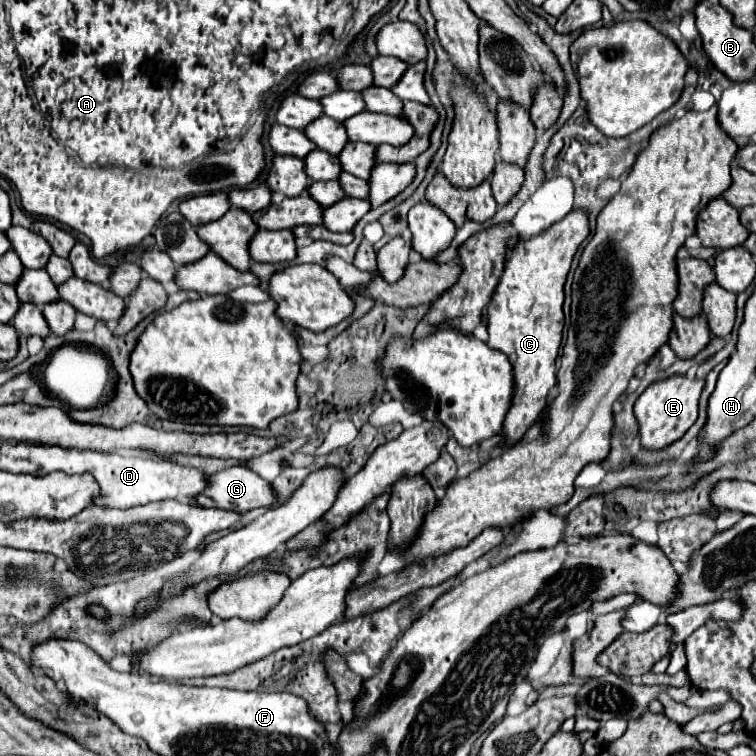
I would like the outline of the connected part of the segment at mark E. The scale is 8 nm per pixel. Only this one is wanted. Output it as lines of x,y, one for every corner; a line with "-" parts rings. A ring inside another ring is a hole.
684,375
662,379
652,383
636,401
634,415
640,433
640,447
644,449
664,449
670,443
678,441
698,417
698,399
704,389
704,381
688,379

